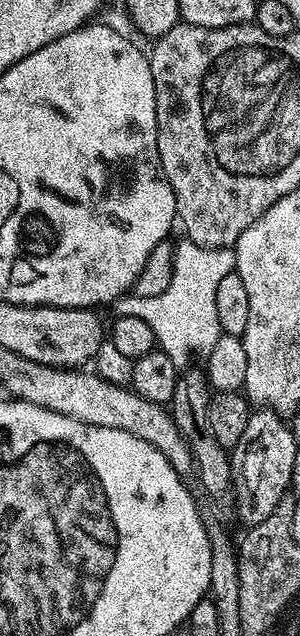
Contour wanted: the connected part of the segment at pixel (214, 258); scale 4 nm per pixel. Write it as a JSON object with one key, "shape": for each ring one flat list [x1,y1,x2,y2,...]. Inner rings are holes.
{"shape":[[187,238,177,240,173,252,171,284,167,290,155,298,134,294,122,298,116,301,115,312,117,316,143,318,143,322,147,322,147,326,151,326,151,331,155,333,157,347,164,350,171,362,175,362,178,370,185,370,205,361,215,347,215,342,219,342,223,335,215,307,215,294,219,291,219,282,235,271,237,254,233,248,195,246,195,242]]}

